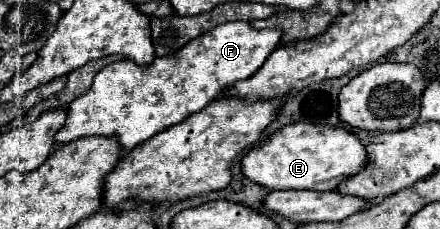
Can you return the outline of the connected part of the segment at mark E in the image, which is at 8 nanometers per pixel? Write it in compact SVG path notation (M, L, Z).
M294 123L278 129L242 159L242 173L268 189L314 189L332 191L340 181L360 173L368 163L368 153L360 139L342 127Z

